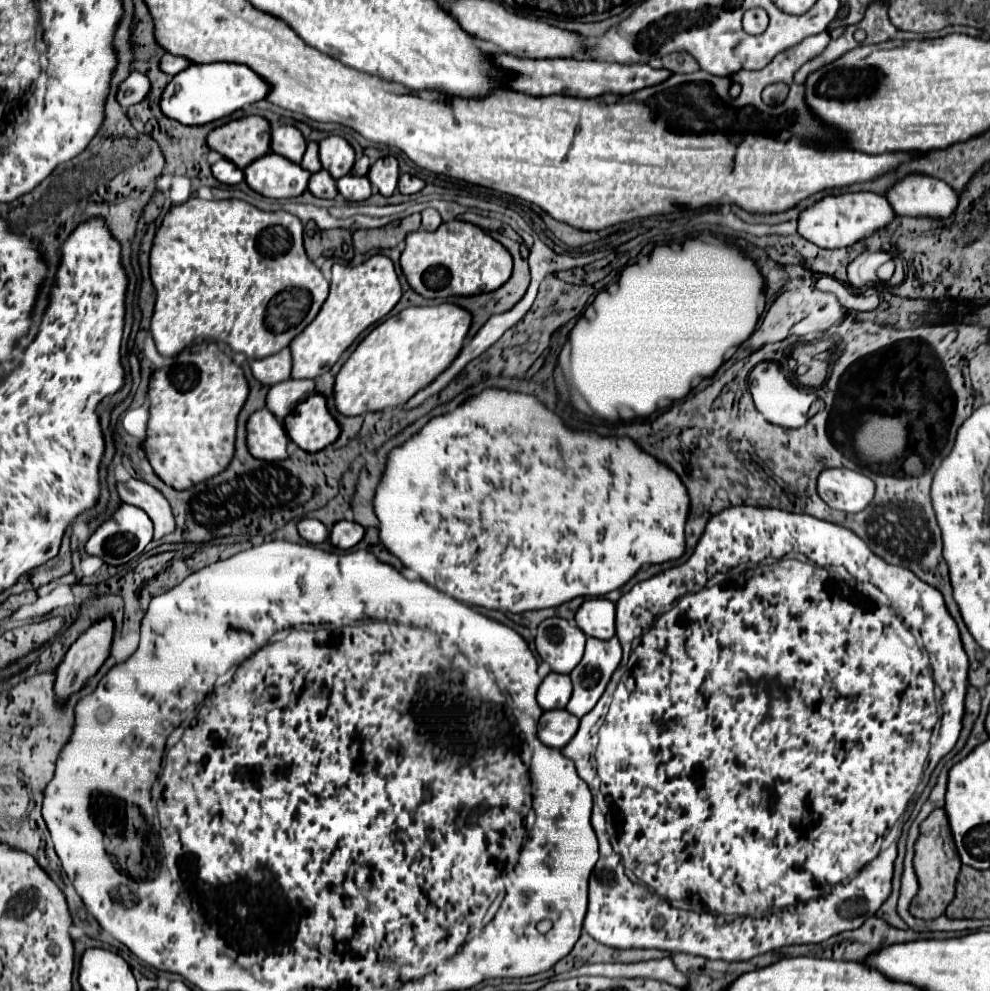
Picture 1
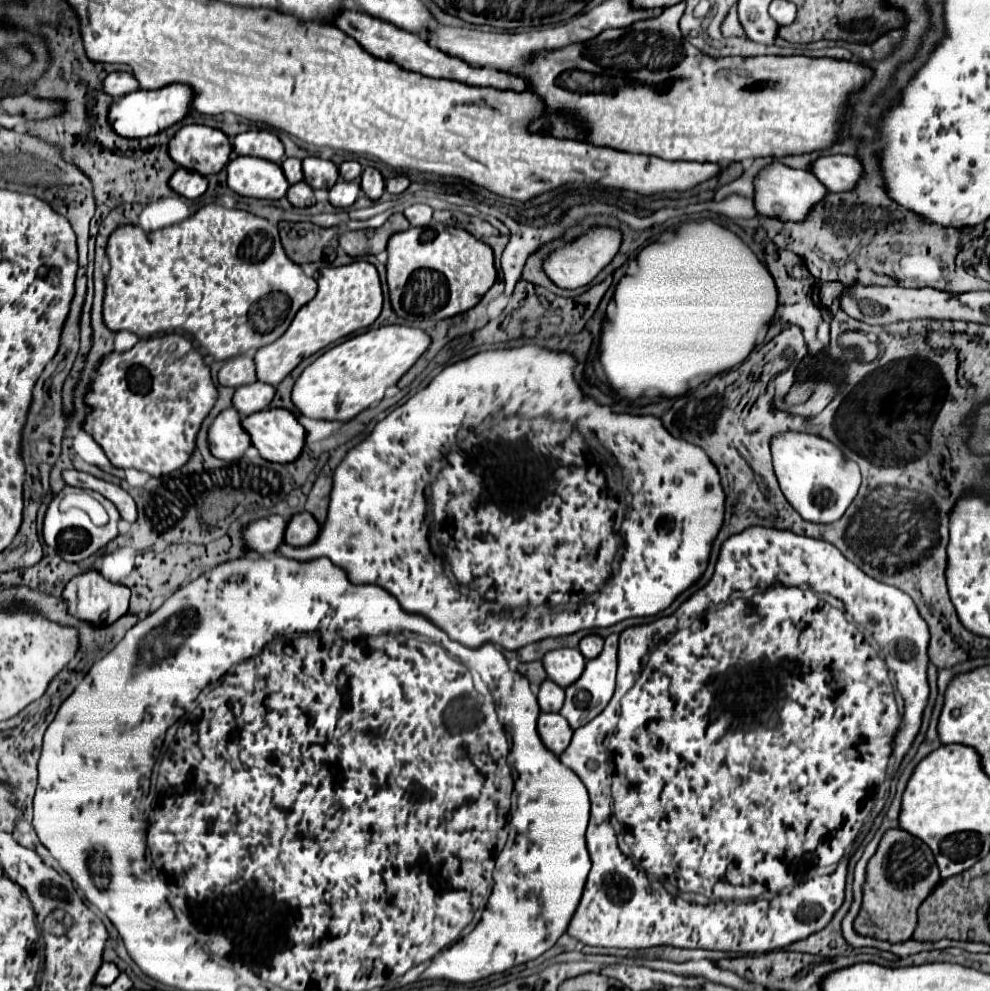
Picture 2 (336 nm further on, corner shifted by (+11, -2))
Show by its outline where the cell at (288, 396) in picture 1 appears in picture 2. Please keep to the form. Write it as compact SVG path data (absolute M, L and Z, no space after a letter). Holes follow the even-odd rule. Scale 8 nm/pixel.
M255 381L251 385L243 385L235 391L233 395L233 407L241 413L241 415L251 415L263 409L269 409L271 401L275 397L275 387Z

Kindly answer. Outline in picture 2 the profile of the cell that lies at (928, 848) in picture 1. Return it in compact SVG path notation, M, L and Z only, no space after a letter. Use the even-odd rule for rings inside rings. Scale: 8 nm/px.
M901 827L889 829L883 835L877 853L867 865L863 907L855 919L855 931L889 943L901 943L911 939L917 927L917 909L939 885L939 881L941 877L931 849L921 839L909 835Z

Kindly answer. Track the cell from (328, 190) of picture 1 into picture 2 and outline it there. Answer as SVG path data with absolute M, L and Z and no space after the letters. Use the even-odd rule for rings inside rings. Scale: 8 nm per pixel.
M299 181L299 183L291 185L289 191L287 191L287 199L291 201L293 207L311 207L315 203L313 189L305 181Z

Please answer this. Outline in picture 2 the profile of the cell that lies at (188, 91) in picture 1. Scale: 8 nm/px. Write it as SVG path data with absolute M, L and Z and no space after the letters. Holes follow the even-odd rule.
M171 83L167 87L153 89L153 91L139 89L139 91L133 91L133 93L121 97L119 101L115 101L111 105L109 123L117 135L131 137L131 139L133 137L137 137L137 139L151 137L151 135L157 135L157 133L169 129L183 117L187 117L189 111L193 109L193 105L191 105L193 101L195 101L195 91L191 91L191 87L185 83Z

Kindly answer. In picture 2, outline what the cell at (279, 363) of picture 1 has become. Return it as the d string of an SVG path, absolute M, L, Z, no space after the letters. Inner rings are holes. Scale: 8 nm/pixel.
M251 353L225 361L225 365L219 371L219 383L225 387L241 387L255 381L257 377L255 377L255 363Z

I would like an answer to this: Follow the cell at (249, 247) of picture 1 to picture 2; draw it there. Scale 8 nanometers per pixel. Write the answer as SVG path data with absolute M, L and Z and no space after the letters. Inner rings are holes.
M205 205L185 221L153 233L123 225L111 235L107 255L111 271L107 275L103 319L111 331L127 329L139 335L139 339L147 339L171 329L183 329L217 361L227 361L249 349L261 349L279 339L295 313L317 293L315 279L307 277L301 267L285 255L275 225L253 213L219 205Z

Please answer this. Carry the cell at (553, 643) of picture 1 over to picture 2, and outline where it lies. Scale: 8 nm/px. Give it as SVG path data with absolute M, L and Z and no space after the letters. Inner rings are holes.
M563 647L549 651L543 657L543 667L549 679L553 679L561 687L569 687L569 683L575 683L575 679L579 679L579 675L583 673L585 659L579 649Z

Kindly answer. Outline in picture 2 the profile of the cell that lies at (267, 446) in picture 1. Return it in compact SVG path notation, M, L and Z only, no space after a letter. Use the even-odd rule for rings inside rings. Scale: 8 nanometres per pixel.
M233 407L221 411L213 421L209 429L209 447L215 457L225 461L241 459L251 447L249 433L241 427L241 415Z

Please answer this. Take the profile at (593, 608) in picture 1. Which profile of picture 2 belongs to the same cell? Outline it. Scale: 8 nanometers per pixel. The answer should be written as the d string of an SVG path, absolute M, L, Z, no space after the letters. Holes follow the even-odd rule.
M585 635L581 641L579 641L579 651L585 655L585 659L593 659L601 653L603 649L603 637L599 635Z

